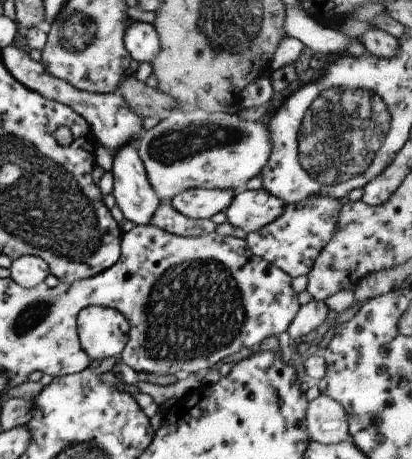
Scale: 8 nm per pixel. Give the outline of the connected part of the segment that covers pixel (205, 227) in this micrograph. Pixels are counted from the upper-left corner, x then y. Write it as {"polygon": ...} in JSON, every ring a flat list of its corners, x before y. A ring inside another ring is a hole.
{"polygon":[[159,200,156,211,150,216,150,224,162,231,175,236,189,238,192,236,205,236,214,232,215,224,210,219,196,220,187,218,176,211,170,201]]}

